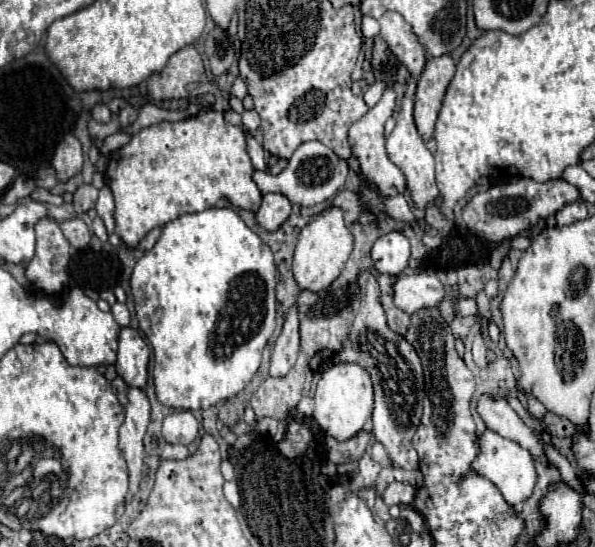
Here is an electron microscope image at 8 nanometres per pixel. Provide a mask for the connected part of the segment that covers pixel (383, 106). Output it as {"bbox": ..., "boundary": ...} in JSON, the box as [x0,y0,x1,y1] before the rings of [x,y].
{"bbox":[349,89,405,197],"boundary":[[[385,89],[381,101],[369,109],[367,115],[363,115],[359,121],[355,121],[349,129],[349,143],[351,143],[351,151],[353,155],[359,159],[361,163],[361,171],[379,187],[383,197],[391,197],[391,195],[399,195],[405,191],[405,177],[399,171],[399,167],[395,167],[385,151],[385,121],[393,115],[395,109],[395,101],[397,101],[397,93],[393,89]]]}

